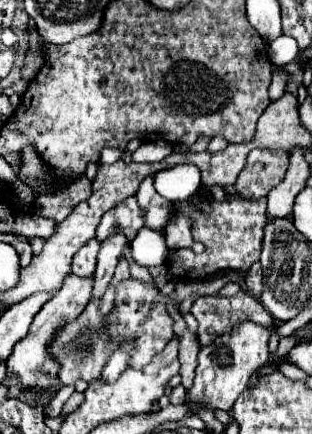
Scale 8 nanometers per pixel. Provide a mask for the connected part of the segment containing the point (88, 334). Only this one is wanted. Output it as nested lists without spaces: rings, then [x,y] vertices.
[[[120,257],[120,263],[112,277],[112,283],[108,285],[108,291],[102,295],[102,299],[92,299],[86,305],[86,309],[80,313],[80,317],[76,317],[72,323],[68,323],[68,327],[60,327],[60,331],[56,333],[56,339],[52,339],[52,357],[56,359],[56,363],[60,363],[58,379],[62,381],[62,385],[74,385],[76,379],[92,381],[102,375],[106,361],[116,351],[116,343],[112,343],[112,339],[108,339],[108,335],[104,335],[102,321],[106,321],[112,311],[112,303],[116,297],[116,283],[120,283],[120,279],[130,279],[130,277],[132,275],[130,275],[128,261],[124,257]]]

